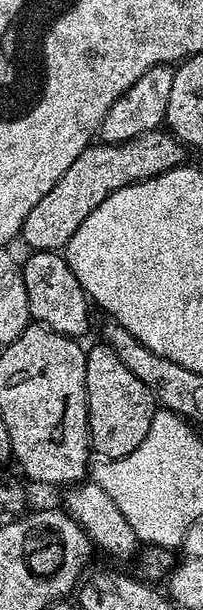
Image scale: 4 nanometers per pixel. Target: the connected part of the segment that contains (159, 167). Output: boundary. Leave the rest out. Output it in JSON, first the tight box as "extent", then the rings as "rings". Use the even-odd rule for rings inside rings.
{"extent":[19,128,185,251],"rings":[[[163,128],[150,130],[129,141],[116,144],[92,143],[87,149],[66,167],[62,179],[38,199],[38,204],[26,215],[24,225],[20,229],[19,240],[25,241],[32,251],[60,251],[68,244],[68,240],[78,231],[82,219],[94,211],[114,191],[151,177],[162,175],[171,169],[178,169],[185,164],[185,146],[177,137]]]}

